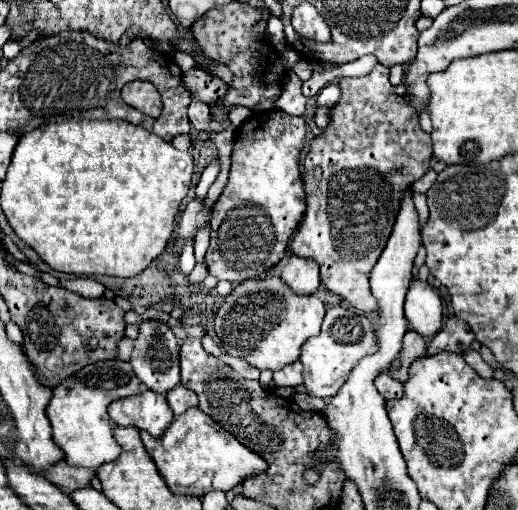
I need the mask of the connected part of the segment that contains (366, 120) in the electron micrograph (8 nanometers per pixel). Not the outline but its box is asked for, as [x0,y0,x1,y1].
[289,64,431,312]

